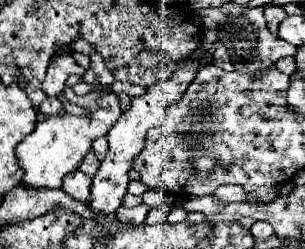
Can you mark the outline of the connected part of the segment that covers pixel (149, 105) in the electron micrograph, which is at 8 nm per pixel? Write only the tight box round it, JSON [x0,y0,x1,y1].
[91,48,207,214]

